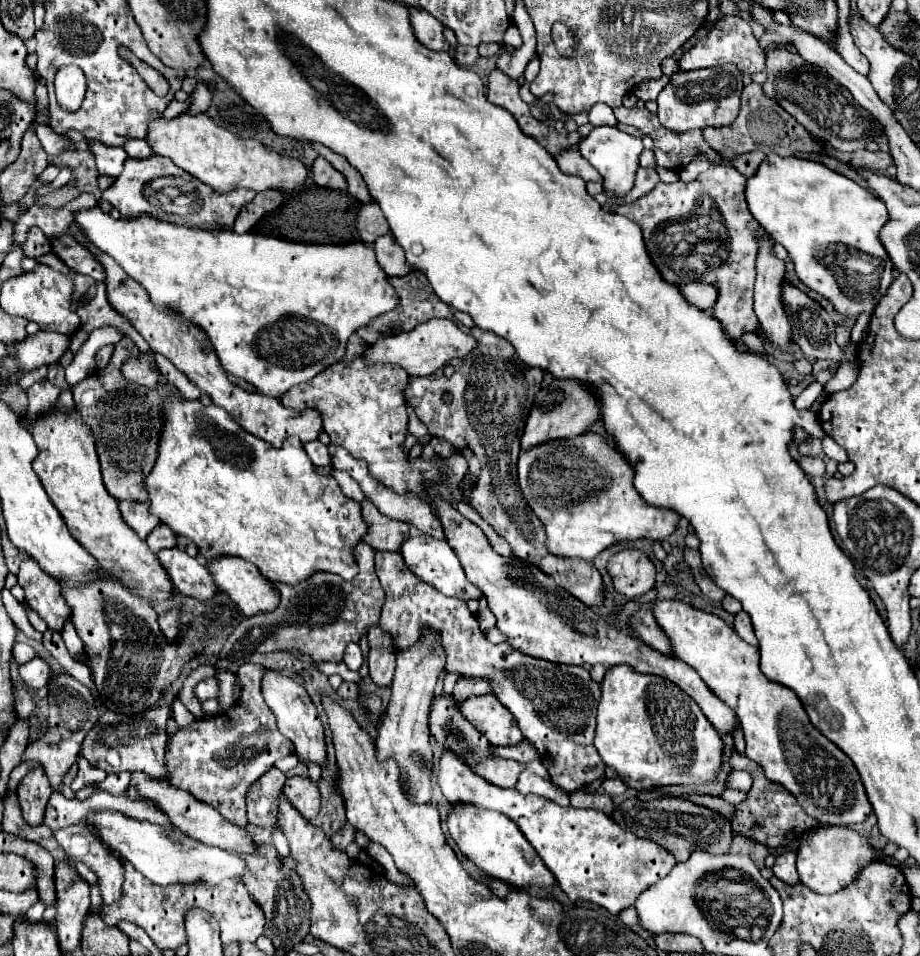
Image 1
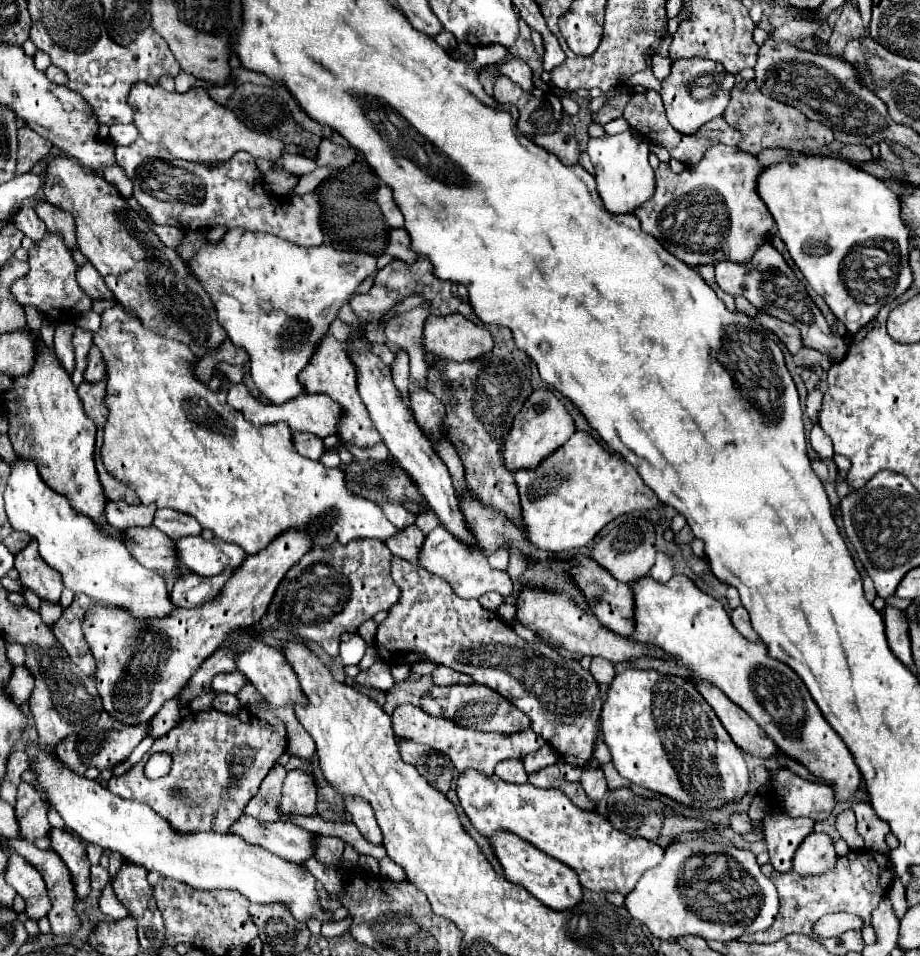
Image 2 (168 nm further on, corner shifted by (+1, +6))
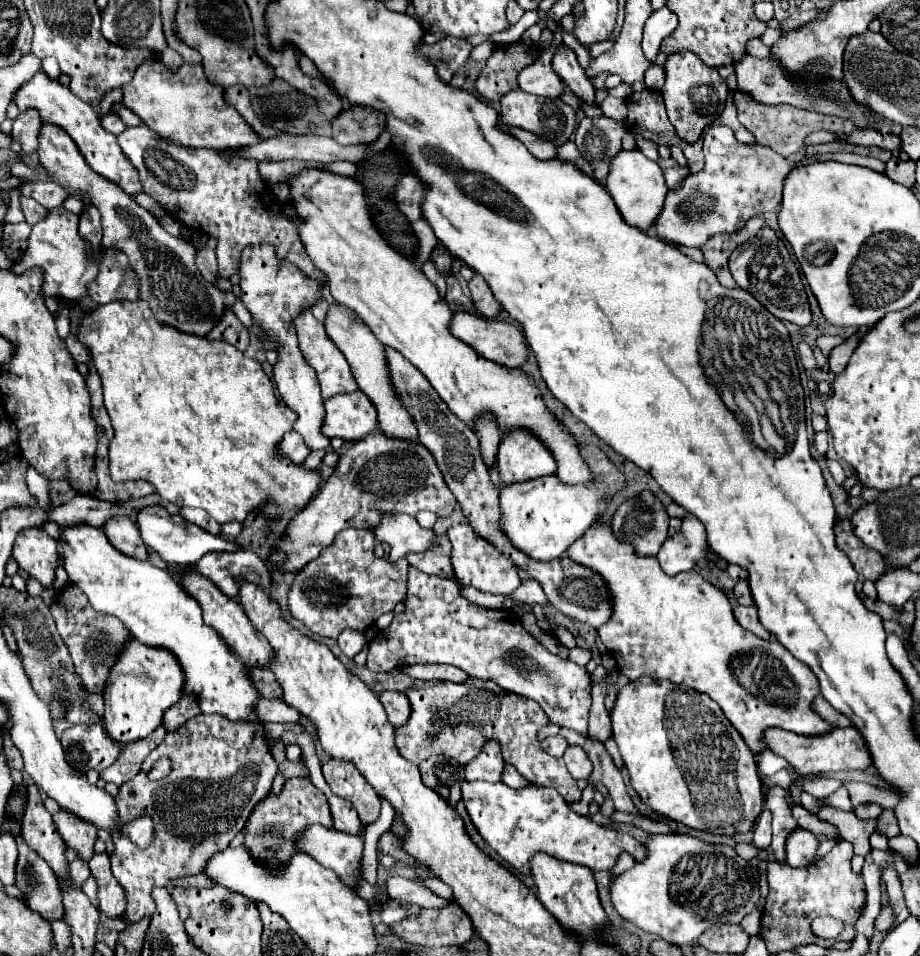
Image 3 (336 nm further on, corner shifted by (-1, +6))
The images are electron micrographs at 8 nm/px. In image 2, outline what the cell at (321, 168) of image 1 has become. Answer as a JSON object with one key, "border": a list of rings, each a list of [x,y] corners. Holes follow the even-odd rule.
{"border":[[[321,140],[319,148],[317,148],[317,166],[329,166],[329,168],[347,168],[353,164],[357,152],[353,148],[341,148],[329,140]]]}

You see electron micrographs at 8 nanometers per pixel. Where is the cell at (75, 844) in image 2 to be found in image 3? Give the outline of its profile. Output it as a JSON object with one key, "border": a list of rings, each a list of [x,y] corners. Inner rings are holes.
{"border":[[[67,810],[55,812],[53,820],[55,820],[55,826],[59,828],[59,834],[67,842],[67,846],[77,850],[83,860],[89,860],[93,856],[93,844],[97,840],[97,828],[91,822],[79,818]]]}

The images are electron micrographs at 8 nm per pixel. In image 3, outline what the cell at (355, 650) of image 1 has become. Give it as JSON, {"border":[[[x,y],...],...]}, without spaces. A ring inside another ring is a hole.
{"border":[[[343,630],[337,638],[337,644],[341,648],[341,652],[349,658],[353,658],[365,644],[367,644],[367,638],[363,632],[357,632],[357,630]]]}

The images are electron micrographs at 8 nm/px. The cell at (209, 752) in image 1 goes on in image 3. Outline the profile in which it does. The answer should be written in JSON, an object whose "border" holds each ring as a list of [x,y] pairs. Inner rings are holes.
{"border":[[[199,714],[189,722],[185,722],[185,726],[181,726],[179,730],[165,734],[163,742],[143,762],[141,774],[125,782],[115,798],[115,806],[121,822],[131,822],[141,814],[145,814],[151,816],[155,828],[155,838],[151,846],[145,850],[135,846],[131,840],[123,840],[123,834],[111,832],[113,846],[115,846],[115,850],[111,852],[111,870],[117,882],[121,884],[121,888],[125,890],[125,898],[127,898],[127,908],[123,912],[123,918],[133,924],[145,916],[151,916],[155,912],[155,902],[151,896],[153,888],[157,886],[171,888],[175,878],[201,874],[207,862],[217,852],[225,850],[229,842],[243,830],[255,804],[271,792],[275,774],[277,774],[277,762],[269,754],[263,726],[239,726],[239,722],[227,722],[225,718],[219,718],[219,714],[211,714],[211,716]],[[163,756],[171,760],[171,772],[165,778],[153,782],[147,778],[147,772]]]}

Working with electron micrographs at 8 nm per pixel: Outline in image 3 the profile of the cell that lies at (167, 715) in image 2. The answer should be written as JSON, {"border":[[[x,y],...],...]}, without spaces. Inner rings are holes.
{"border":[[[159,726],[151,738],[143,738],[143,742],[133,742],[131,746],[125,746],[123,752],[119,754],[119,758],[101,772],[101,778],[105,782],[113,782],[117,786],[129,782],[133,776],[137,776],[141,772],[141,764],[143,760],[149,756],[149,752],[153,748],[157,748],[157,744],[163,740],[165,730],[163,726]]]}

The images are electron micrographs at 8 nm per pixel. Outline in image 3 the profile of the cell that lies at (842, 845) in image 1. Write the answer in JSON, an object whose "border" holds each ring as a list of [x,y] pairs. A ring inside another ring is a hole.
{"border":[[[803,828],[793,830],[785,842],[787,864],[789,866],[809,866],[815,856],[817,846],[819,846],[819,840],[809,830],[803,830]]]}

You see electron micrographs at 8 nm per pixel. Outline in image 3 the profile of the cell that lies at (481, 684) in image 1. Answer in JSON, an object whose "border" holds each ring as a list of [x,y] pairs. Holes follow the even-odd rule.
{"border":[[[419,664],[419,666],[403,666],[399,668],[403,674],[419,680],[449,680],[449,682],[465,682],[469,676],[449,664]]]}

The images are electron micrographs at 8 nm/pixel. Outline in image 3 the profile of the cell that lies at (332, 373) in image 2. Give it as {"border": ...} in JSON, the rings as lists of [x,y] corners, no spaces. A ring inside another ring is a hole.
{"border":[[[303,310],[297,318],[295,318],[295,332],[297,332],[297,338],[299,338],[299,350],[305,358],[305,362],[309,366],[315,368],[317,372],[317,378],[319,378],[319,384],[321,384],[321,394],[323,398],[331,398],[331,396],[337,396],[337,394],[345,394],[345,392],[355,392],[357,388],[357,382],[353,380],[351,376],[351,370],[349,370],[349,364],[345,360],[345,356],[339,352],[339,348],[333,344],[333,340],[325,334],[325,328],[323,328],[323,322],[319,322],[311,310]]]}

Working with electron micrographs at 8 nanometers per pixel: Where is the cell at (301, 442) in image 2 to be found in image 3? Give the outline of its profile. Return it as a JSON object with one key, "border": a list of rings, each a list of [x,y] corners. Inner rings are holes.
{"border":[[[295,430],[287,432],[287,434],[283,436],[283,440],[279,442],[279,454],[281,454],[283,458],[289,458],[289,460],[295,462],[295,464],[301,464],[301,462],[309,456],[309,452],[311,452],[311,450],[305,446],[303,438],[299,438],[299,434],[295,434]]]}

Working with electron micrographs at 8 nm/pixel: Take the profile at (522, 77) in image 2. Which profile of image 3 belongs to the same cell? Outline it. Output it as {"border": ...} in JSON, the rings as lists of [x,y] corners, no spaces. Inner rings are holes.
{"border":[[[553,33],[550,49],[542,52],[536,62],[524,68],[523,74],[519,74],[521,90],[545,98],[561,98],[565,94],[565,86],[551,66],[556,48],[562,43],[562,34]]]}

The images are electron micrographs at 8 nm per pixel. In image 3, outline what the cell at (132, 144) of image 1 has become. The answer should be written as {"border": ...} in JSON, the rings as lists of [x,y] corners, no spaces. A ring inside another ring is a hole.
{"border":[[[105,112],[105,114],[101,114],[101,126],[103,126],[105,130],[109,130],[111,134],[119,134],[119,132],[123,132],[123,130],[127,128],[115,112]]]}

